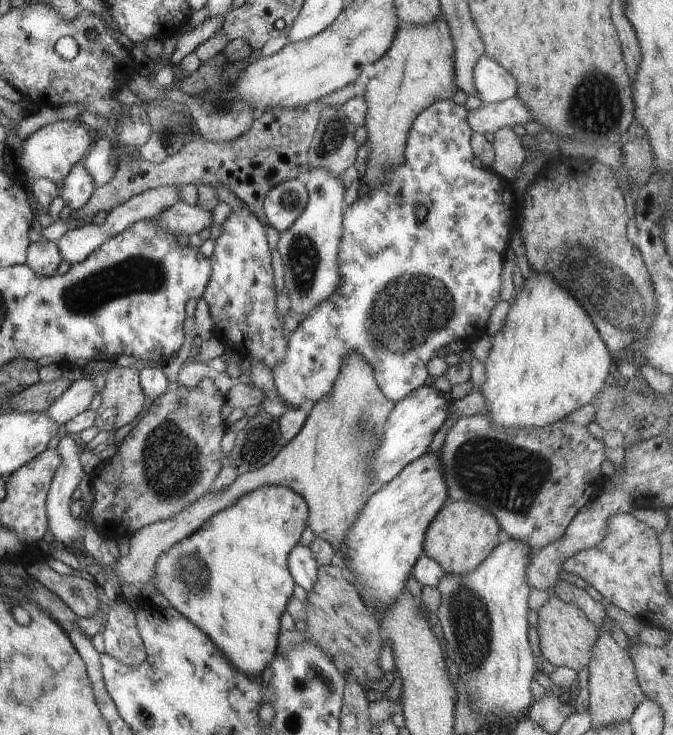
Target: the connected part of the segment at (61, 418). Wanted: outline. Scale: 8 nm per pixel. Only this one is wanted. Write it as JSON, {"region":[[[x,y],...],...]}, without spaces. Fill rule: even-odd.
{"region":[[[82,378],[71,383],[68,390],[48,406],[45,414],[58,425],[66,424],[88,409],[88,404],[92,402],[94,396],[96,396],[94,378]]]}

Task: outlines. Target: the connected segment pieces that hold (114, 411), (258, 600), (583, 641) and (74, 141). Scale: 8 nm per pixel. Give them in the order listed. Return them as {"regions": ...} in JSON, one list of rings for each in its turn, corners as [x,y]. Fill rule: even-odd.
{"regions":[[[[115,364],[105,374],[102,403],[94,426],[105,432],[118,431],[144,410],[146,395],[139,381],[139,370]]],[[[266,484],[266,486],[260,486],[260,488],[244,494],[242,498],[238,498],[236,502],[232,503],[232,506],[225,507],[224,510],[212,514],[200,527],[200,530],[196,530],[188,538],[184,538],[184,540],[171,546],[170,550],[164,552],[156,561],[156,568],[154,568],[154,574],[151,580],[154,588],[162,596],[166,597],[166,600],[170,602],[172,608],[176,609],[178,613],[188,618],[194,626],[197,626],[204,634],[208,635],[208,638],[218,646],[220,652],[228,658],[231,666],[234,666],[240,672],[244,672],[244,674],[248,674],[248,676],[261,676],[263,670],[269,666],[269,662],[274,658],[276,653],[277,640],[281,632],[281,616],[286,611],[286,606],[288,606],[288,601],[293,596],[296,585],[292,574],[290,574],[290,570],[288,570],[288,555],[292,552],[292,548],[300,542],[302,532],[307,526],[308,513],[309,508],[307,502],[300,494],[288,487]]],[[[557,596],[549,597],[538,611],[537,632],[540,639],[540,648],[549,669],[568,667],[577,673],[587,669],[592,655],[592,648],[601,635],[601,628],[580,610],[576,604],[568,604]]],[[[58,121],[45,124],[28,136],[20,148],[16,148],[16,164],[28,179],[48,178],[54,182],[62,180],[72,167],[86,156],[92,140],[89,128],[78,121]]]]}

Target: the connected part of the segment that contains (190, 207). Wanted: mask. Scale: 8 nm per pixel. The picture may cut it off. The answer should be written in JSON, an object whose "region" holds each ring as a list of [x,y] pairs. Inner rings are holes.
{"region":[[[178,201],[170,208],[159,212],[154,222],[174,236],[180,234],[200,233],[204,228],[211,227],[213,212],[198,204],[189,204],[186,201]]]}

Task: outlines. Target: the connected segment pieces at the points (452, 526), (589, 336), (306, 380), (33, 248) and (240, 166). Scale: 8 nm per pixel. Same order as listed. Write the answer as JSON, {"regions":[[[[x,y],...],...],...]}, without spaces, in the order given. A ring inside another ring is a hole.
{"regions":[[[[466,501],[447,503],[430,522],[424,538],[424,554],[436,560],[445,574],[466,574],[474,570],[500,544],[500,526],[491,512]]],[[[531,270],[530,277],[533,278],[533,283],[530,288],[523,285],[520,290],[517,290],[516,297],[510,303],[510,310],[504,320],[504,326],[501,326],[500,330],[491,338],[492,347],[489,351],[488,358],[485,363],[486,382],[482,384],[482,388],[479,390],[482,392],[482,396],[486,398],[486,404],[488,404],[488,415],[492,418],[492,424],[496,426],[508,426],[508,428],[541,428],[548,426],[554,422],[562,421],[562,418],[566,418],[568,414],[586,406],[588,403],[597,399],[600,390],[606,383],[608,374],[614,370],[613,364],[614,355],[611,350],[605,345],[602,340],[596,325],[593,324],[592,319],[588,316],[584,306],[580,306],[580,302],[568,294],[568,290],[564,290],[564,286],[558,286],[556,280],[550,276],[550,274],[536,274],[534,270]]],[[[451,99],[433,102],[416,116],[416,120],[412,122],[412,128],[408,130],[408,140],[404,146],[405,162],[394,166],[389,171],[382,186],[376,186],[376,190],[372,190],[368,196],[358,196],[353,204],[345,207],[340,248],[338,248],[340,284],[336,286],[329,300],[320,302],[304,320],[300,321],[289,336],[288,352],[284,362],[280,362],[280,366],[276,366],[272,371],[276,390],[286,406],[298,409],[307,400],[320,402],[328,398],[336,377],[340,374],[340,368],[344,364],[343,360],[348,358],[350,352],[362,354],[370,362],[370,366],[374,368],[376,384],[388,400],[396,403],[415,388],[424,385],[428,376],[426,364],[428,360],[436,356],[437,349],[447,346],[454,340],[471,339],[472,331],[486,324],[492,309],[496,303],[500,303],[504,258],[510,252],[510,222],[518,217],[514,214],[516,200],[509,183],[500,179],[498,174],[494,174],[490,168],[476,168],[472,164],[472,158],[475,156],[470,142],[472,133],[473,130],[468,124],[468,110],[464,105],[458,105]],[[416,204],[421,204],[427,209],[427,215],[423,220],[419,220],[416,216]]],[[[40,238],[37,242],[31,242],[27,248],[26,264],[37,274],[43,277],[52,276],[56,268],[63,261],[57,241]]],[[[310,102],[296,108],[268,106],[268,110],[261,112],[244,134],[228,142],[210,142],[201,136],[189,135],[182,148],[176,154],[164,158],[162,162],[150,162],[139,155],[136,155],[134,160],[124,158],[118,164],[114,178],[109,183],[96,187],[90,200],[80,210],[72,211],[69,220],[82,218],[82,222],[78,224],[80,227],[90,223],[96,213],[109,213],[118,204],[147,190],[159,186],[190,183],[196,186],[210,184],[214,188],[218,185],[228,186],[267,227],[269,222],[265,220],[264,214],[264,200],[267,192],[272,190],[272,186],[276,186],[285,179],[297,178],[310,170],[308,151],[320,114],[326,108],[324,102]]]]}

